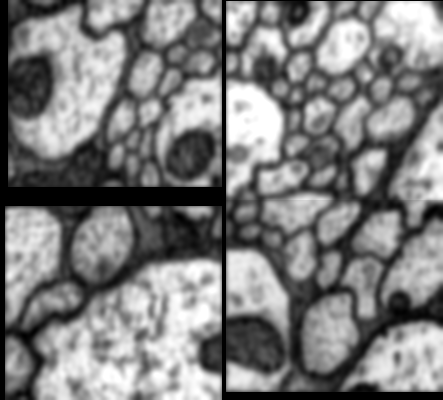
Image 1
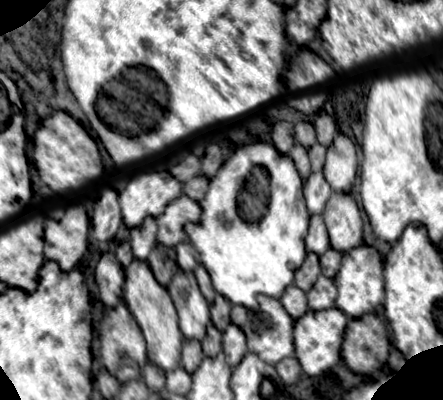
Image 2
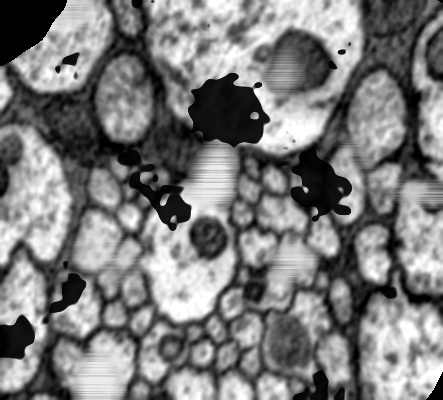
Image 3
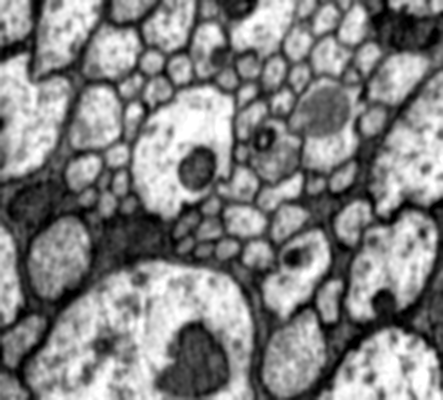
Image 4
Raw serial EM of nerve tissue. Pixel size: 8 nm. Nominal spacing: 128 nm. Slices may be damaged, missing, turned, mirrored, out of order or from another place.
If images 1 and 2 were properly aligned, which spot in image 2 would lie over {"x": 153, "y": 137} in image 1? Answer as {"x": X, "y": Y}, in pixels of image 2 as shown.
{"x": 298, "y": 173}

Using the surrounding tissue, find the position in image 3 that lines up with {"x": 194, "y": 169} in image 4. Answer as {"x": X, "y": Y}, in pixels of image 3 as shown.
{"x": 209, "y": 237}

